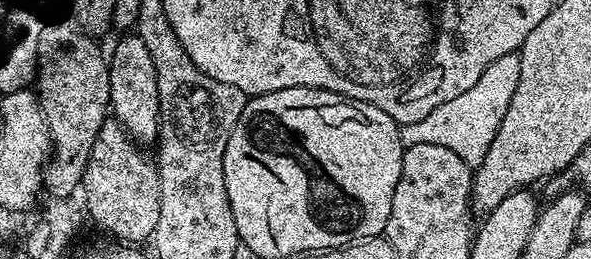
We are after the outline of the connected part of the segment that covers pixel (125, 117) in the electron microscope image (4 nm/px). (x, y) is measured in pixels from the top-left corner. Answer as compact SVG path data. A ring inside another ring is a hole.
M125 33L119 39L121 40L114 45L113 52L108 52L107 55L112 118L125 128L134 143L138 145L156 144L157 131L161 128L161 114L159 113L159 85L155 81L155 61L151 61L151 52L147 50L147 45L143 45L143 37L139 37L136 33Z

